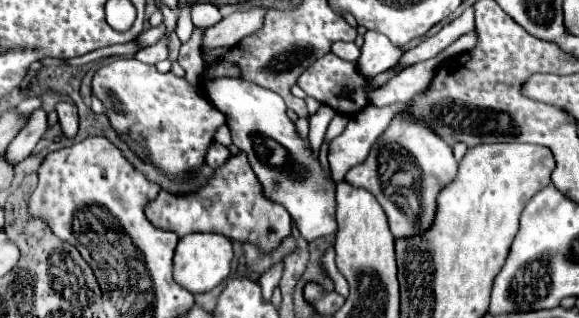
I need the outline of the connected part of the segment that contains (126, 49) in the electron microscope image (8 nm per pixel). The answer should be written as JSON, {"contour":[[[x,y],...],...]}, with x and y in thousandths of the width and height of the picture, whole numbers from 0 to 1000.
{"contour":[[[226,129],[218,138],[200,138],[200,142],[173,151],[140,179],[111,186],[111,189],[114,201],[121,208],[143,208],[147,201],[190,176],[226,182],[240,157],[242,151],[238,148],[238,142],[235,142],[231,129]]]}

